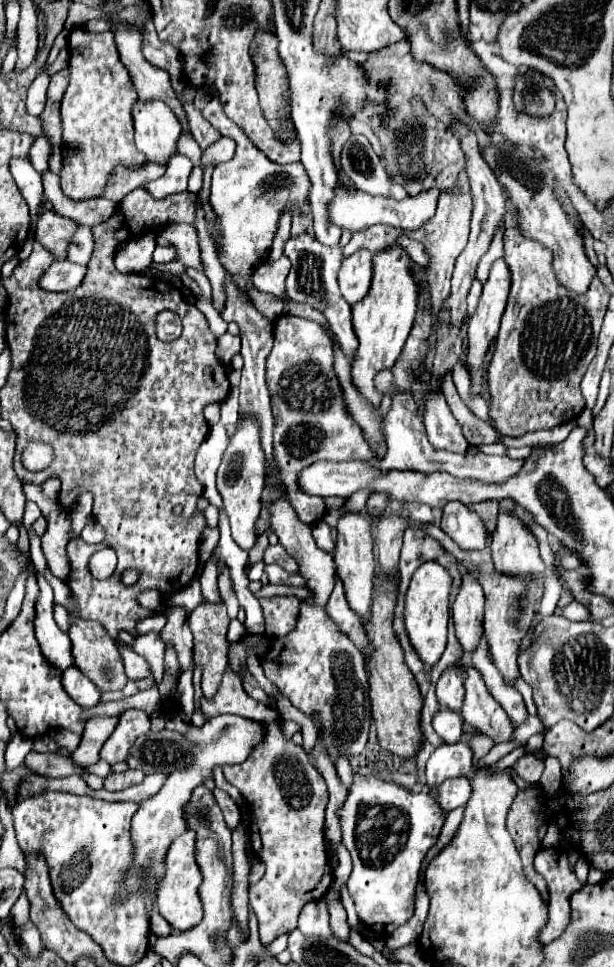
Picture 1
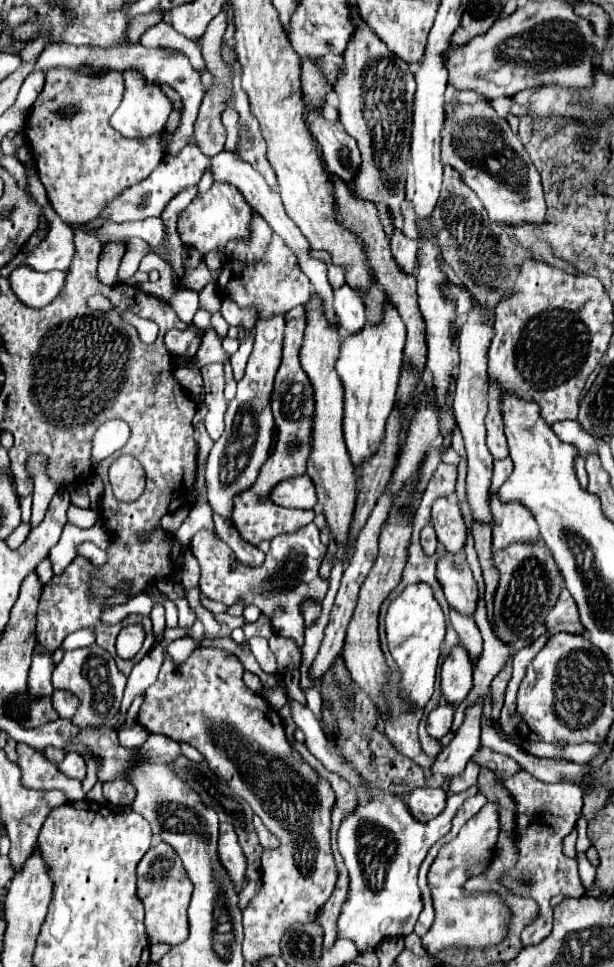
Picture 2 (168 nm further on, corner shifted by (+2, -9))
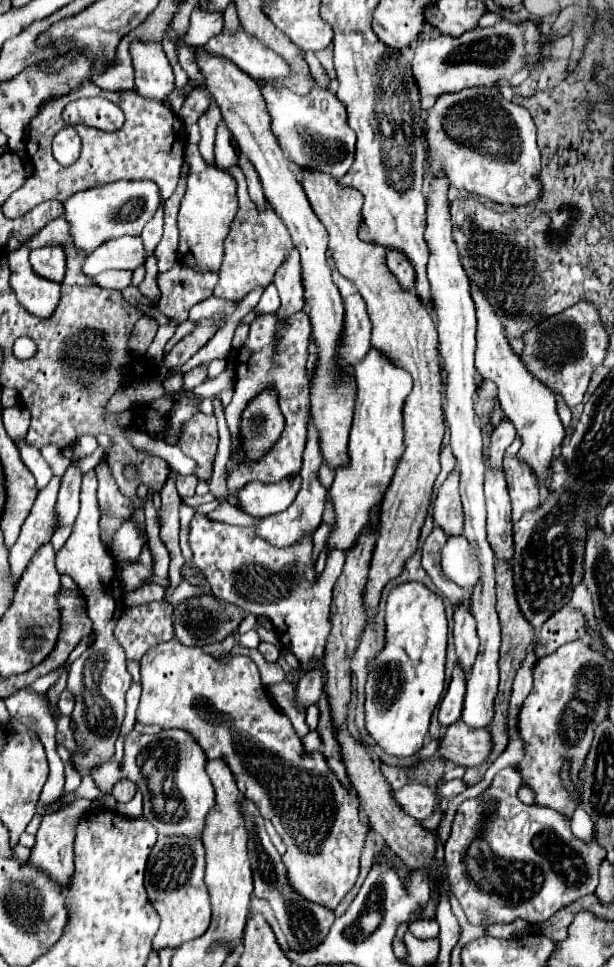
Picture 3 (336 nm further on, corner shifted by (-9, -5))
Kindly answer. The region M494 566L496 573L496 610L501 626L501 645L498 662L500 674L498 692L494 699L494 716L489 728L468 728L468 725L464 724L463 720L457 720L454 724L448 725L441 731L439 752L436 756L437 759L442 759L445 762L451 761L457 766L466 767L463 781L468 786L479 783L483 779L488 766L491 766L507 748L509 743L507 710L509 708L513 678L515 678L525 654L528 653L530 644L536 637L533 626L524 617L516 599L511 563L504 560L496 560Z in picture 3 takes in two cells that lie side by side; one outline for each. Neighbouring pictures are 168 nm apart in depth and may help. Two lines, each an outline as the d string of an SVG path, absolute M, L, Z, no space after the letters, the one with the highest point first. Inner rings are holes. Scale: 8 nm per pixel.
M496 560L494 562L494 566L496 573L496 610L501 626L501 645L498 662L498 669L500 673L498 692L494 699L494 716L488 728L492 741L494 741L494 750L482 765L479 765L478 767L466 768L465 774L463 775L463 781L465 781L468 786L479 783L479 781L483 779L485 770L488 769L488 766L491 766L495 760L499 758L501 753L505 751L505 748L507 748L507 744L509 743L507 710L509 708L509 698L511 696L513 678L515 678L515 674L520 668L521 663L525 658L525 654L528 653L530 644L532 643L534 637L536 637L536 632L534 631L533 626L524 617L516 599L514 574L512 572L511 563L504 560Z
M457 720L441 731L437 759L451 761L466 768L482 765L494 750L494 741L488 728L468 728Z

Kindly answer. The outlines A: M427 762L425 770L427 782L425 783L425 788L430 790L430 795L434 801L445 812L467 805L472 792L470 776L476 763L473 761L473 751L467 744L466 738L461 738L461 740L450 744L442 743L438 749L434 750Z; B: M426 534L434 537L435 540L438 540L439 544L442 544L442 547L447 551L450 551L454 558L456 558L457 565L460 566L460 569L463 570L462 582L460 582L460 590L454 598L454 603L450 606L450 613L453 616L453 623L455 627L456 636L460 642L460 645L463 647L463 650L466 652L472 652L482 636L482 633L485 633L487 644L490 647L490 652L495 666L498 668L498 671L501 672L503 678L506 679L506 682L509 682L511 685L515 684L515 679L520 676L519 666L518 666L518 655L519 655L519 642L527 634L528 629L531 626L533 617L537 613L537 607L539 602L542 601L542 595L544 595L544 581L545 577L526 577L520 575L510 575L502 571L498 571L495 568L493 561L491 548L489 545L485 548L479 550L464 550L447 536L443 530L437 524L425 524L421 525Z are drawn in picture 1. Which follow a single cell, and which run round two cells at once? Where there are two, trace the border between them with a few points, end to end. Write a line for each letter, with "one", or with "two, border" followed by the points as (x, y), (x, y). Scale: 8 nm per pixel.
A: two, border (469, 777), (463, 775), (450, 777), (444, 779), (430, 790)
B: two, border (463, 572), (471, 572), (481, 586), (484, 598), (484, 611), (482, 613), (483, 632)

